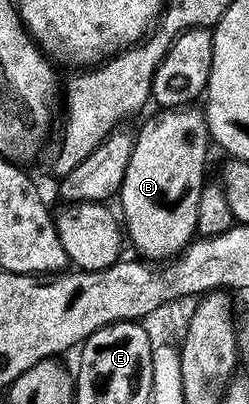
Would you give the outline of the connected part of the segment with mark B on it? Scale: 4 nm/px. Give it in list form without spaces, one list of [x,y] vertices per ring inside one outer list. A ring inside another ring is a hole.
[[[194,107],[165,108],[146,120],[133,140],[130,159],[118,192],[124,231],[146,261],[169,261],[182,254],[195,238],[200,193],[206,184],[204,171],[211,138],[205,114]]]

